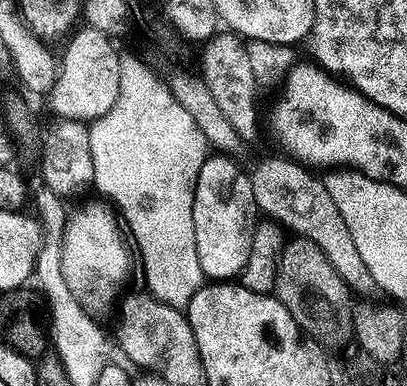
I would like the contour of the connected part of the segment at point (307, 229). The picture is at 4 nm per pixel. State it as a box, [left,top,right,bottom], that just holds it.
[252,155,378,299]

